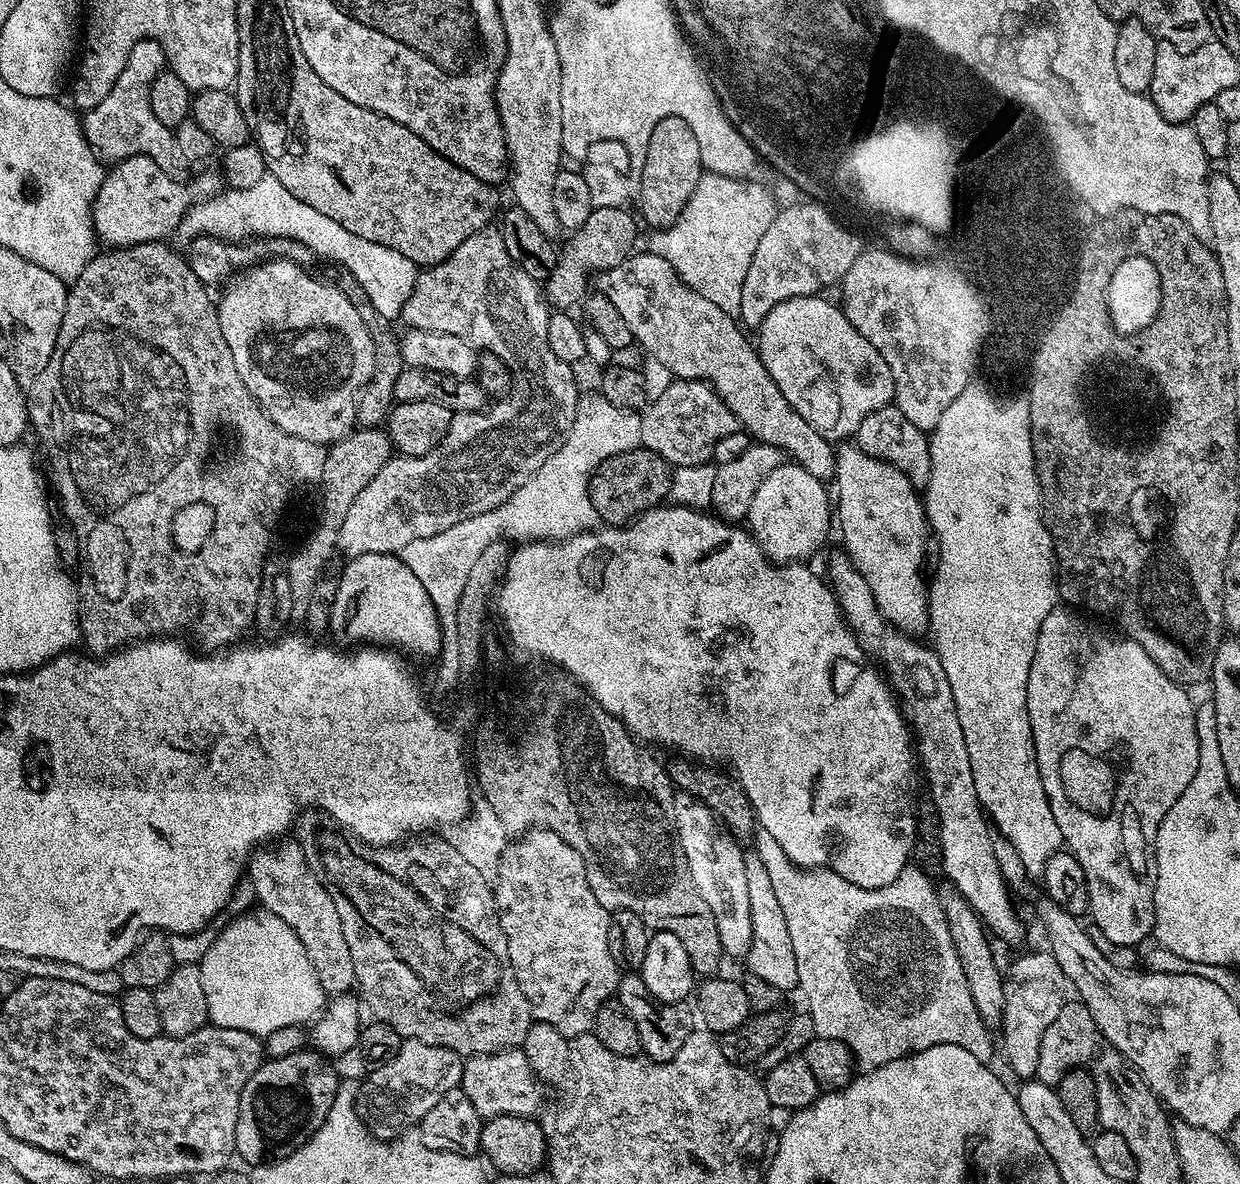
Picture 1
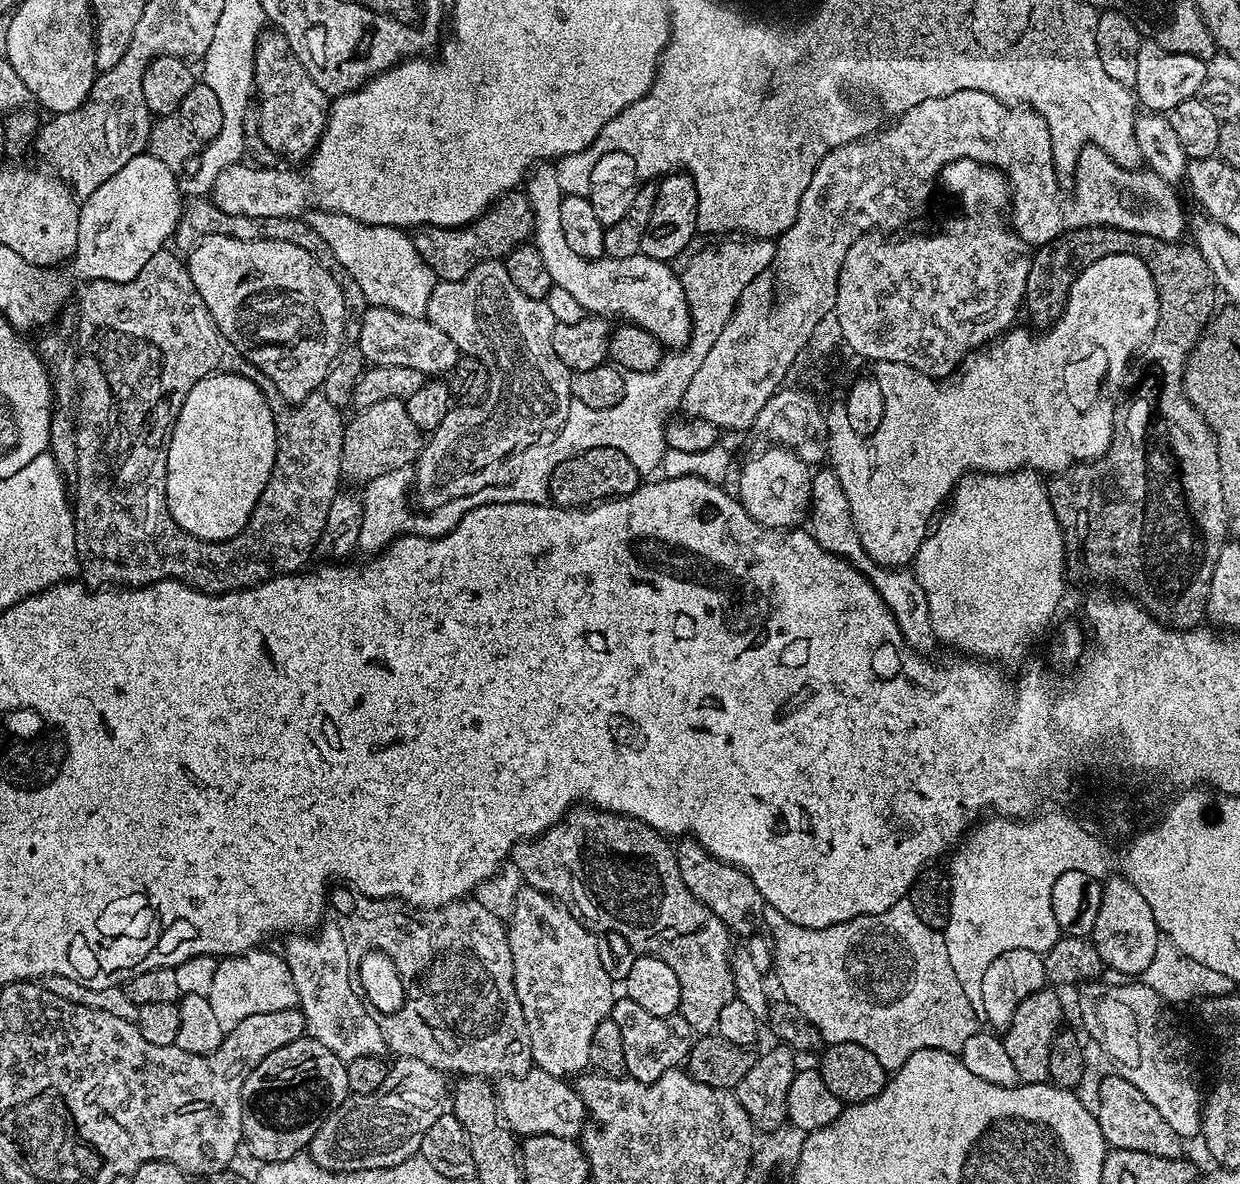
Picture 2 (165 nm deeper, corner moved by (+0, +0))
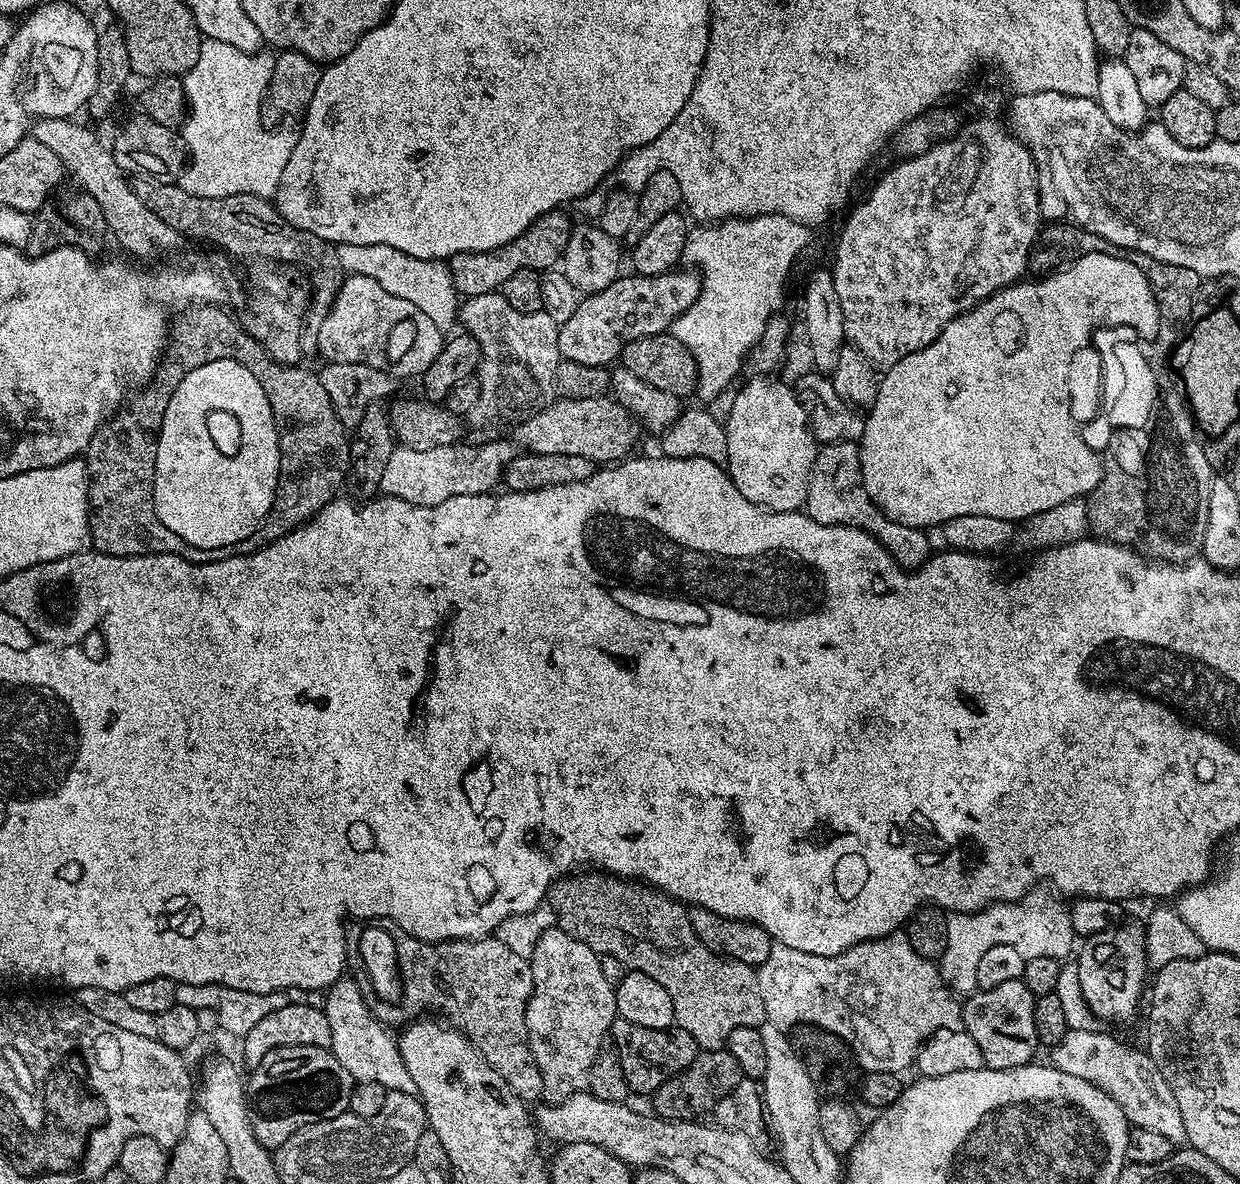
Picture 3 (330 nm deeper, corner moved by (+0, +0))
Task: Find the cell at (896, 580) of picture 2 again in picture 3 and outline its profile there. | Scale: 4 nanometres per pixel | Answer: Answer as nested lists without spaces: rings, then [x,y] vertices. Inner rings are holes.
[[[851,440],[841,444],[825,444],[817,451],[808,487],[806,514],[814,518],[814,522],[866,530],[900,565],[909,570],[921,568],[930,555],[929,533],[925,529],[894,522],[866,494],[860,473],[860,446]]]

